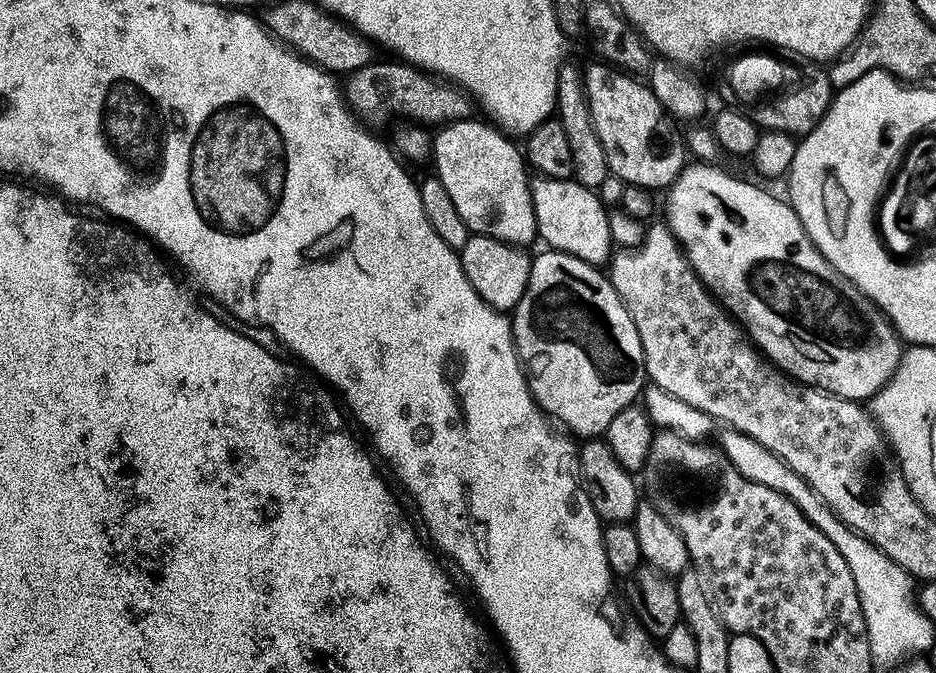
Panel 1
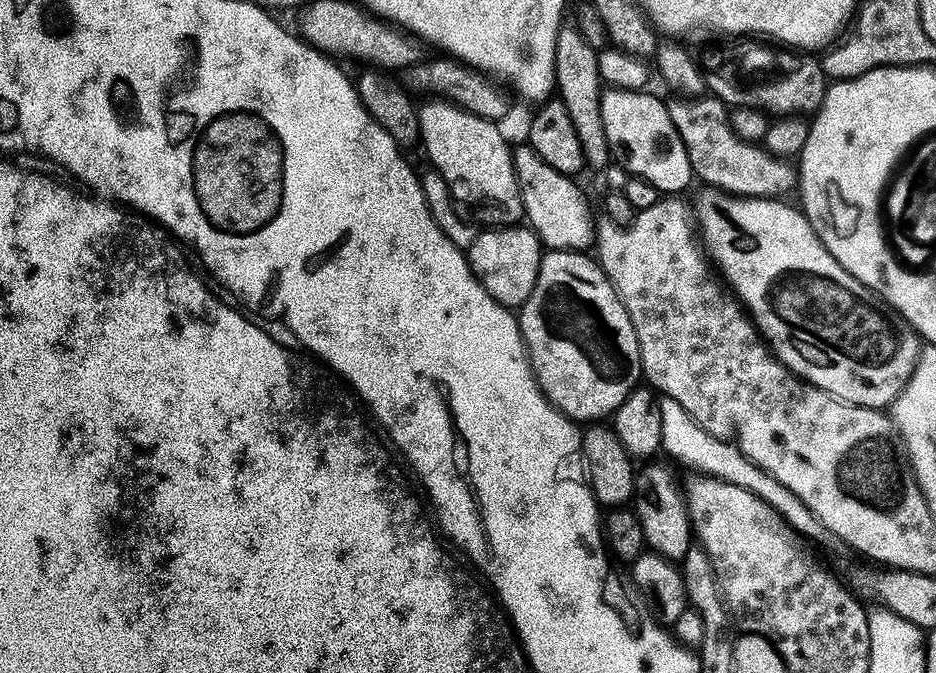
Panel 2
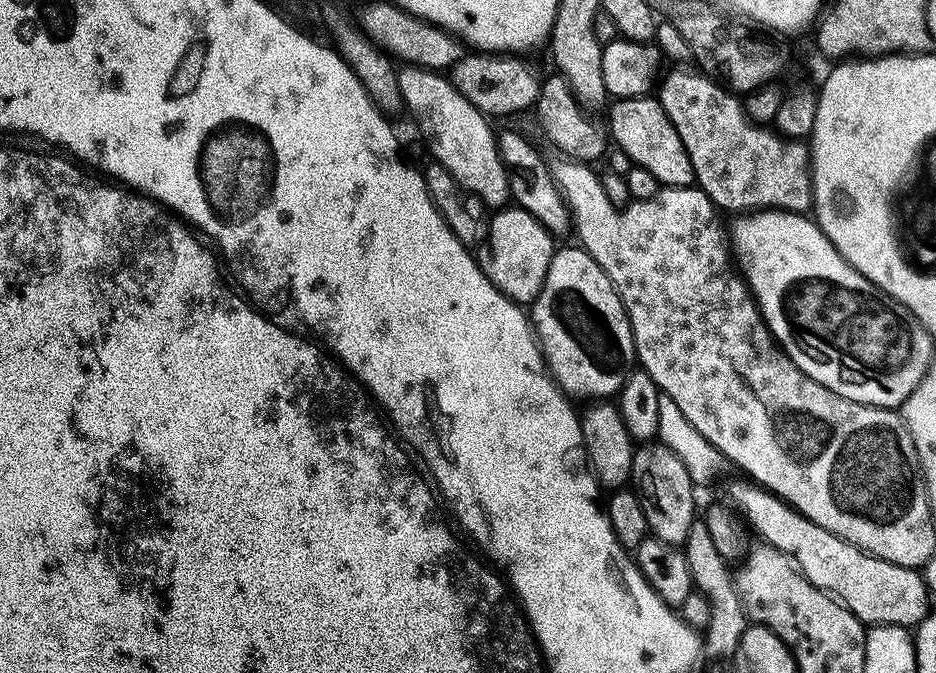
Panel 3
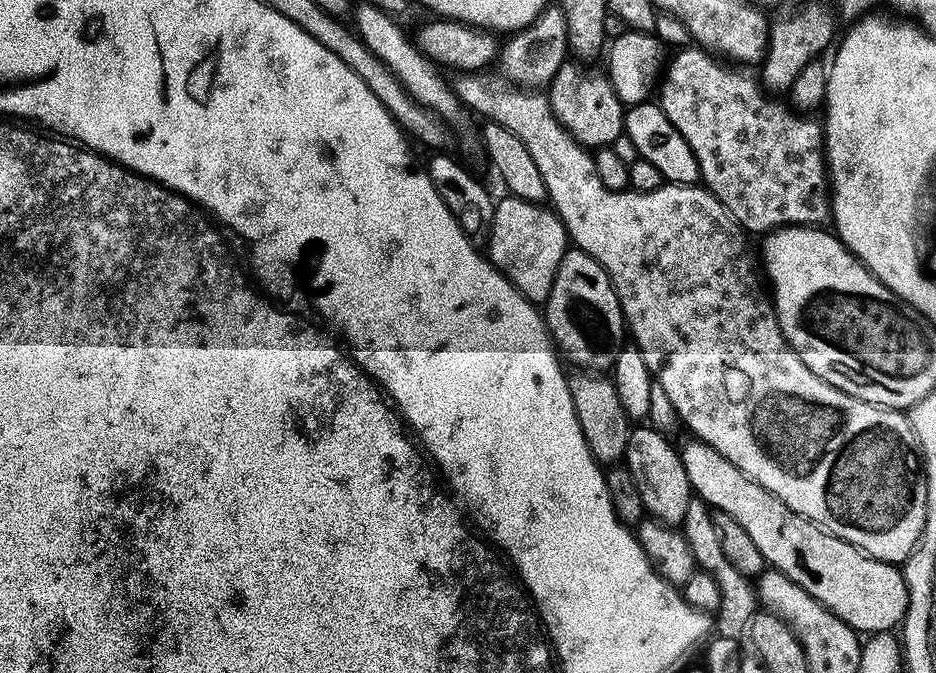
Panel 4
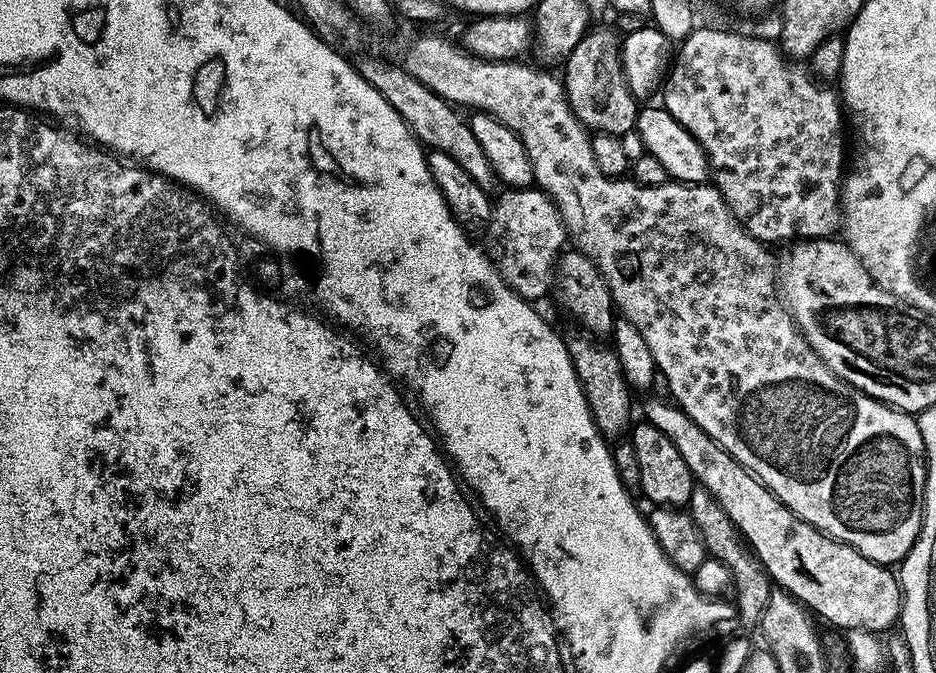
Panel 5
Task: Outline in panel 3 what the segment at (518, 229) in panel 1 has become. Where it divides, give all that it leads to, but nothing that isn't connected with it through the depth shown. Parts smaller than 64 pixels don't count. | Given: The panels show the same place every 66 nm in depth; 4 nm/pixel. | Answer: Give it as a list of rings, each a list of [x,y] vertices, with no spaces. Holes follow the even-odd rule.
[[[404,66],[396,73],[398,86],[402,90],[407,111],[412,111],[412,116],[416,119],[416,124],[420,127],[420,132],[424,135],[424,140],[428,143],[428,148],[432,151],[431,159],[440,164],[454,178],[466,192],[471,192],[477,196],[482,203],[492,210],[499,210],[509,203],[510,193],[508,191],[508,172],[504,168],[504,163],[500,157],[500,145],[497,133],[492,133],[489,117],[478,111],[468,99],[460,93],[460,89],[452,85],[451,79],[447,75],[436,70],[417,68],[415,66]]]

